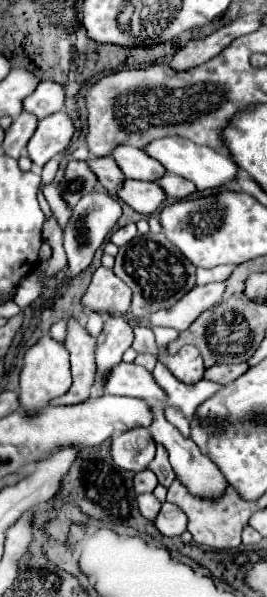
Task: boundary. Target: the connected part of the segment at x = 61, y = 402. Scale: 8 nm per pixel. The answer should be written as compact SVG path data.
M69 318L69 334L65 348L71 354L71 372L73 372L73 386L71 390L55 398L51 404L55 406L71 406L81 404L91 396L91 386L95 382L95 338L77 324L75 318Z

